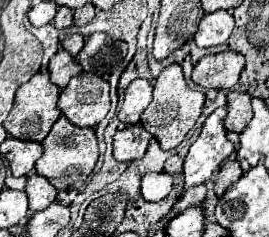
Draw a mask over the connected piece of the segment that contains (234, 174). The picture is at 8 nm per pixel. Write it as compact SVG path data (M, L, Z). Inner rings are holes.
M228 159L222 167L220 167L220 173L216 177L216 195L220 197L232 183L236 183L238 179L242 177L242 167L236 159Z

